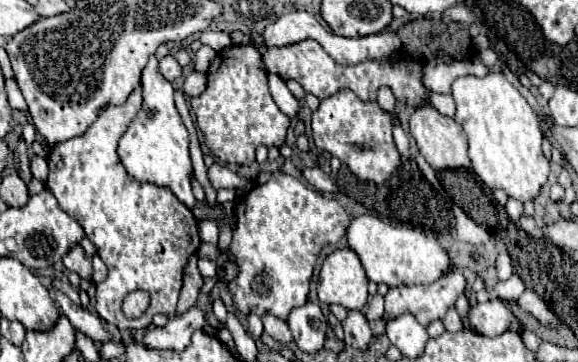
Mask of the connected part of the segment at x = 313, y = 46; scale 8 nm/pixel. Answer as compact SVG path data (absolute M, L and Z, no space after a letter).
M231 31L229 37L231 37L233 45L251 45L251 47L255 47L259 51L261 61L263 61L263 65L265 65L265 69L269 73L277 73L283 79L299 81L301 87L307 93L313 93L319 99L325 99L327 95L333 95L335 91L339 91L339 87L347 87L347 89L355 91L355 95L359 95L359 99L375 99L377 97L377 89L387 85L387 87L391 87L395 97L407 101L409 107L419 107L425 99L429 99L429 103L441 115L447 115L447 117L455 115L455 101L453 101L453 97L451 95L437 95L437 93L427 91L423 87L421 75L419 75L419 69L421 69L423 61L415 61L411 57L405 57L405 53L399 53L399 57L395 57L395 59L363 61L363 63L357 63L357 65L349 67L349 65L335 63L323 51L323 47L317 41L313 41L313 39L305 39L305 41L293 43L293 45L285 45L285 47L269 47L269 45L255 45L251 41L251 37L245 35L243 31Z

